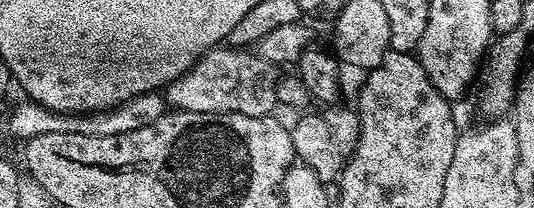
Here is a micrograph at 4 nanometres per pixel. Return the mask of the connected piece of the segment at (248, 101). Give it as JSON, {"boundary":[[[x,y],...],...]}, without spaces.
{"boundary":[[[216,46],[183,76],[166,85],[165,97],[172,109],[201,114],[245,114],[269,116],[276,111],[275,87],[280,80],[276,65],[265,62],[254,51]]]}

